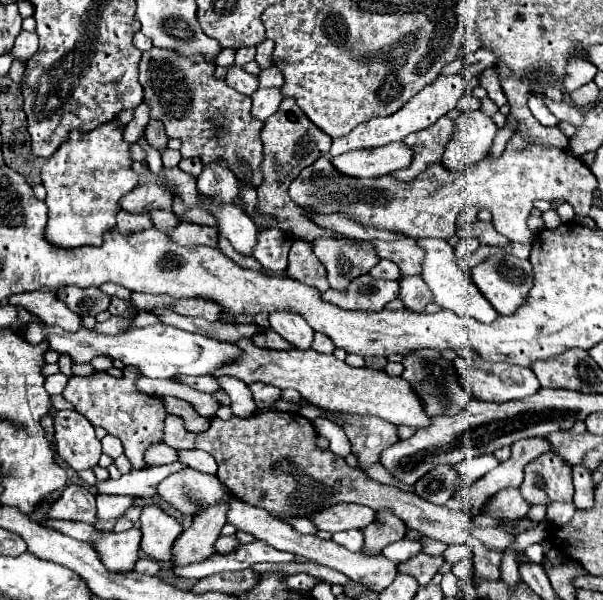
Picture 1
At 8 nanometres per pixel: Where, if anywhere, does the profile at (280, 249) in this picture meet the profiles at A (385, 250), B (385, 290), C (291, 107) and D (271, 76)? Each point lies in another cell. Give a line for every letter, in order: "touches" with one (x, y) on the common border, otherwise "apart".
A: apart
B: apart
C: touches (286, 232)
D: apart

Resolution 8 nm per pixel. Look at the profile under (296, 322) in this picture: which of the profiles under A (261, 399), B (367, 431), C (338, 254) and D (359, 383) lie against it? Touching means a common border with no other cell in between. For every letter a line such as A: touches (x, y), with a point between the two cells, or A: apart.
A: apart
B: apart
C: apart
D: touches (301, 348)

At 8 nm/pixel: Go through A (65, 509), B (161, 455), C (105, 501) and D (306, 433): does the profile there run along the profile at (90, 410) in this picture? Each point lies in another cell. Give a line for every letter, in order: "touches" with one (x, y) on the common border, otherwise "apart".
A: apart
B: touches (146, 449)
C: apart
D: touches (163, 427)

